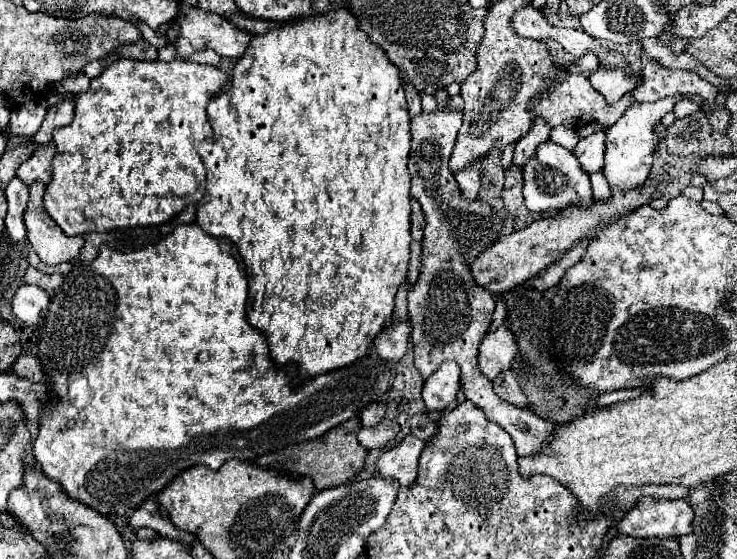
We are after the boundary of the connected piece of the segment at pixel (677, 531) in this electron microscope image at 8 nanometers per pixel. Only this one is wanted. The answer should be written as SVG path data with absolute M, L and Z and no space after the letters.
M640 498L632 510L624 514L618 524L620 534L636 536L636 538L678 538L682 534L692 532L692 518L690 504L686 500L654 500L654 498Z

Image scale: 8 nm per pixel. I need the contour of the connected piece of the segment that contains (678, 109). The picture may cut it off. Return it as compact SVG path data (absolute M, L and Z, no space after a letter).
M682 99L680 102L677 102L674 107L674 113L677 117L677 119L682 119L686 116L690 116L692 113L699 110L700 107L696 105L694 102Z

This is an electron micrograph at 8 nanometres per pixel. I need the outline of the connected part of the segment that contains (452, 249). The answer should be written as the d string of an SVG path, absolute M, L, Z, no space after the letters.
M446 88L436 94L436 110L422 112L410 120L412 148L408 172L412 178L410 194L416 198L426 214L424 254L420 280L408 294L408 318L412 322L414 366L422 378L428 378L446 360L454 360L462 370L462 390L466 400L478 406L488 420L504 428L518 450L518 456L538 454L550 444L554 426L530 410L518 408L492 392L492 382L478 370L478 346L490 326L496 302L494 296L476 284L470 274L472 260L494 244L502 230L502 220L482 200L468 202L460 196L454 174L448 168L448 154L452 154L456 134L462 124L462 110L450 104Z

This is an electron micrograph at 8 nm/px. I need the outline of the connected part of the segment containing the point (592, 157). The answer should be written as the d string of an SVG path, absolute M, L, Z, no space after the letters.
M596 132L592 136L586 136L572 150L574 156L578 158L582 170L588 172L588 174L598 172L602 168L602 160L604 160L604 136L606 136L606 132Z

